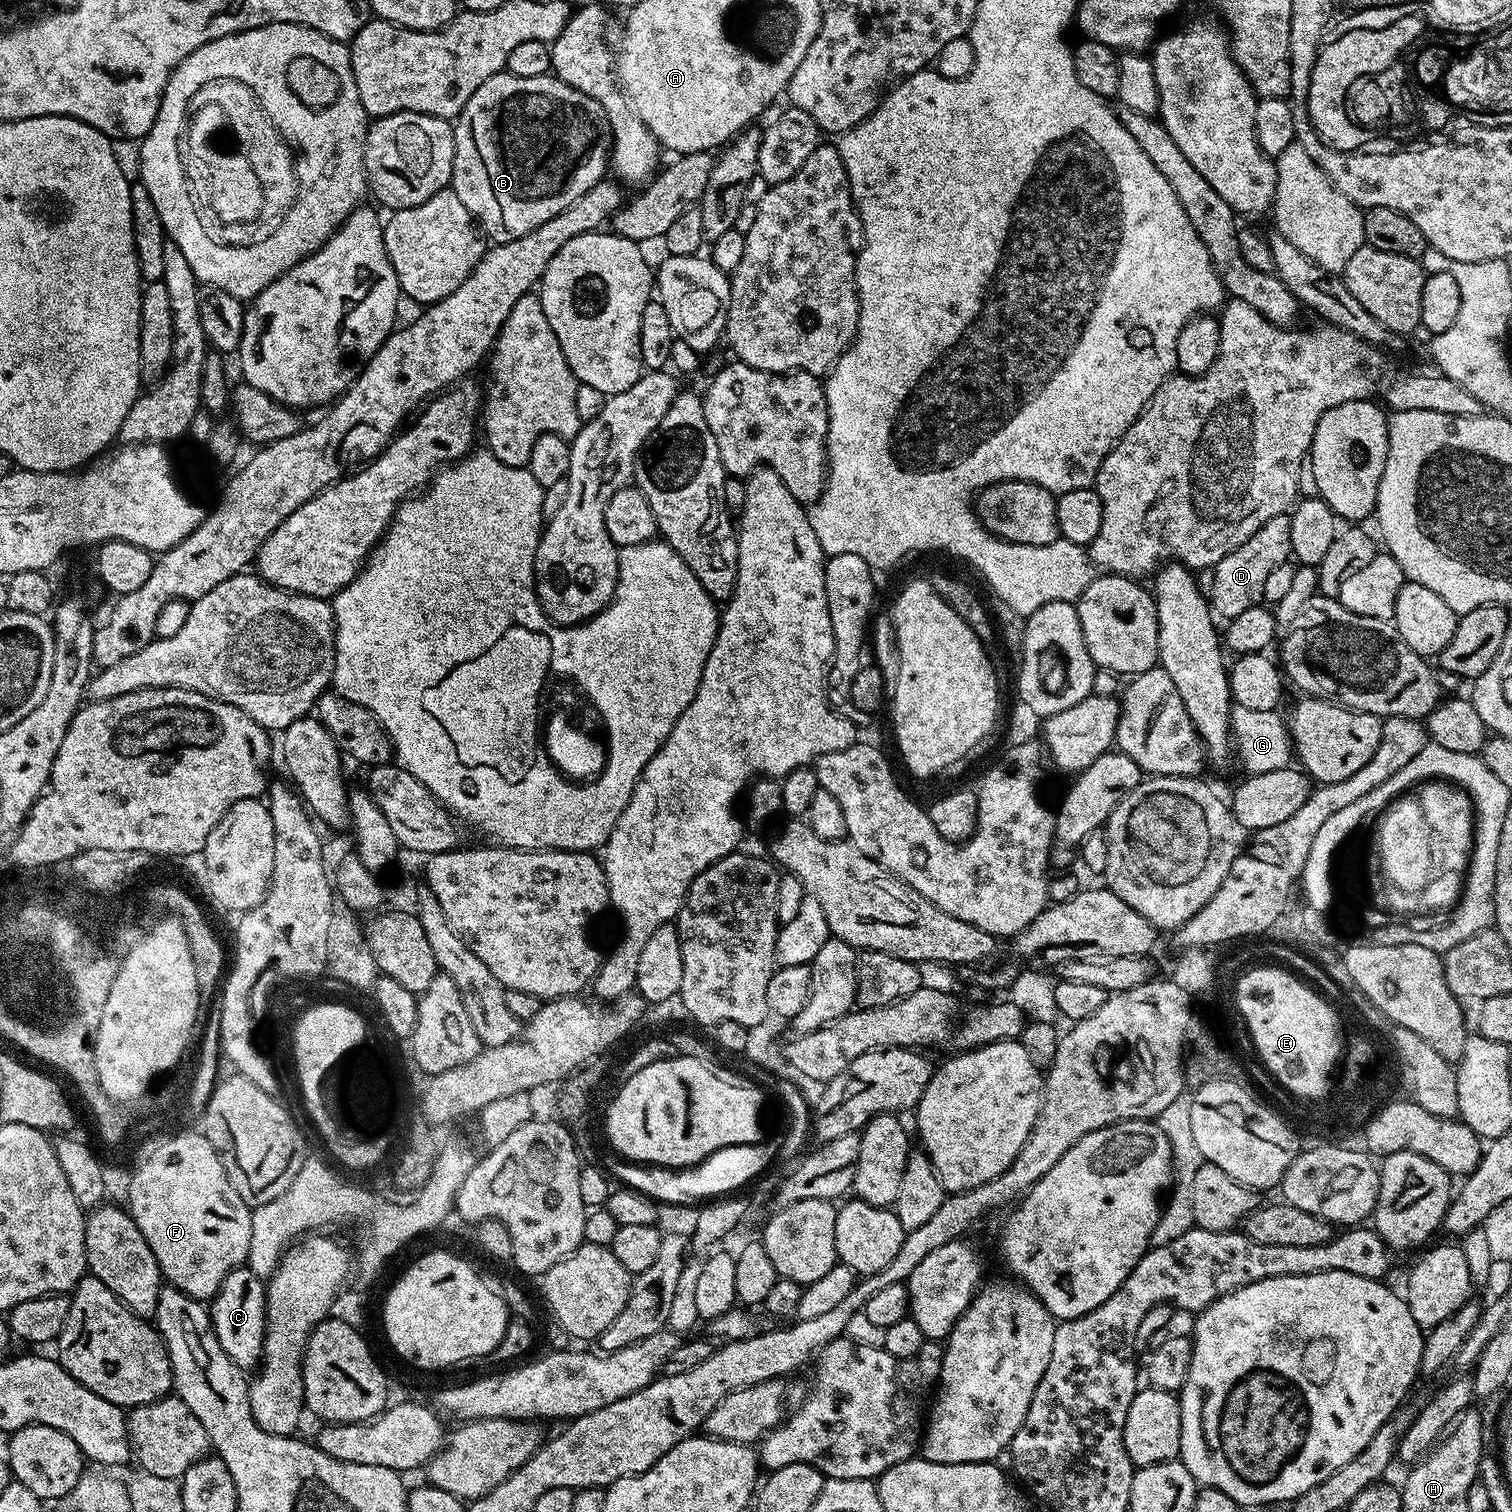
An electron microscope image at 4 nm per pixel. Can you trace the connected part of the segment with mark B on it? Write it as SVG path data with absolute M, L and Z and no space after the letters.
M505 70L498 73L497 76L492 76L486 82L482 82L482 86L478 86L478 90L474 90L470 102L466 102L460 115L455 117L454 135L456 138L454 146L456 165L452 167L451 191L455 192L462 202L462 206L466 206L466 210L476 221L481 233L489 241L498 244L505 244L514 238L522 238L522 234L530 234L530 230L534 230L534 226L542 226L542 222L550 222L550 218L554 218L554 214L562 214L562 210L566 210L566 206L570 206L570 202L582 198L582 194L586 194L586 190L590 190L590 186L605 179L610 168L612 127L606 114L600 104L594 102L594 98L582 94L582 90L574 90L574 86L566 86L566 82L559 80L555 74L538 78L518 78Z

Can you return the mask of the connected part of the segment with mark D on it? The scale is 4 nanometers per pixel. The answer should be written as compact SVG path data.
M1290 515L1275 516L1266 522L1242 546L1230 550L1213 568L1214 588L1210 597L1210 608L1221 621L1227 622L1238 618L1238 614L1250 610L1250 606L1261 603L1264 599L1262 589L1266 577L1277 566L1289 563L1292 556L1290 546Z

